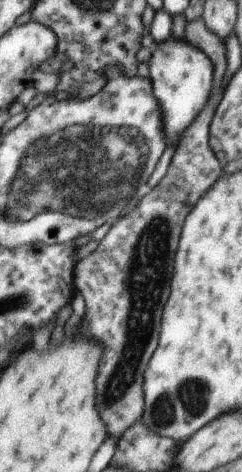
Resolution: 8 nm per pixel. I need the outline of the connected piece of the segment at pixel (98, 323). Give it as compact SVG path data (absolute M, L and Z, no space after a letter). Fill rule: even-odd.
M201 18L186 21L183 34L191 46L198 46L213 60L214 96L210 96L206 112L198 116L198 124L190 124L190 132L184 132L164 176L142 194L132 211L111 224L96 248L74 266L74 286L86 304L86 322L82 322L82 330L86 336L94 336L104 344L104 360L102 368L98 368L98 412L102 412L102 420L106 420L110 436L117 440L144 414L144 372L156 348L160 312L168 298L172 258L182 222L200 194L208 190L220 174L220 164L206 140L210 118L224 92L225 46L204 26ZM112 326L116 326L116 332L112 332Z

